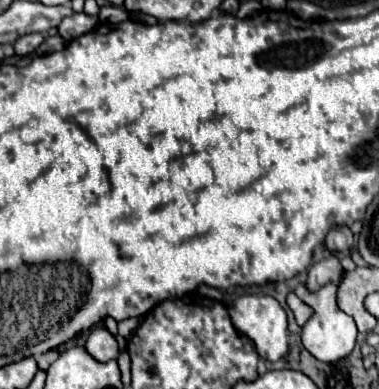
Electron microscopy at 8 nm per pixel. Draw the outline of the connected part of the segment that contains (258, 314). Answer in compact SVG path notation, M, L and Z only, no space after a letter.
M247 294L247 296L241 296L237 298L229 308L229 314L233 318L233 324L235 328L249 336L255 346L257 346L257 352L263 360L269 360L269 362L275 362L279 358L283 358L287 352L289 352L289 322L287 322L287 312L283 310L283 306L273 298L273 296L255 296L255 294Z

